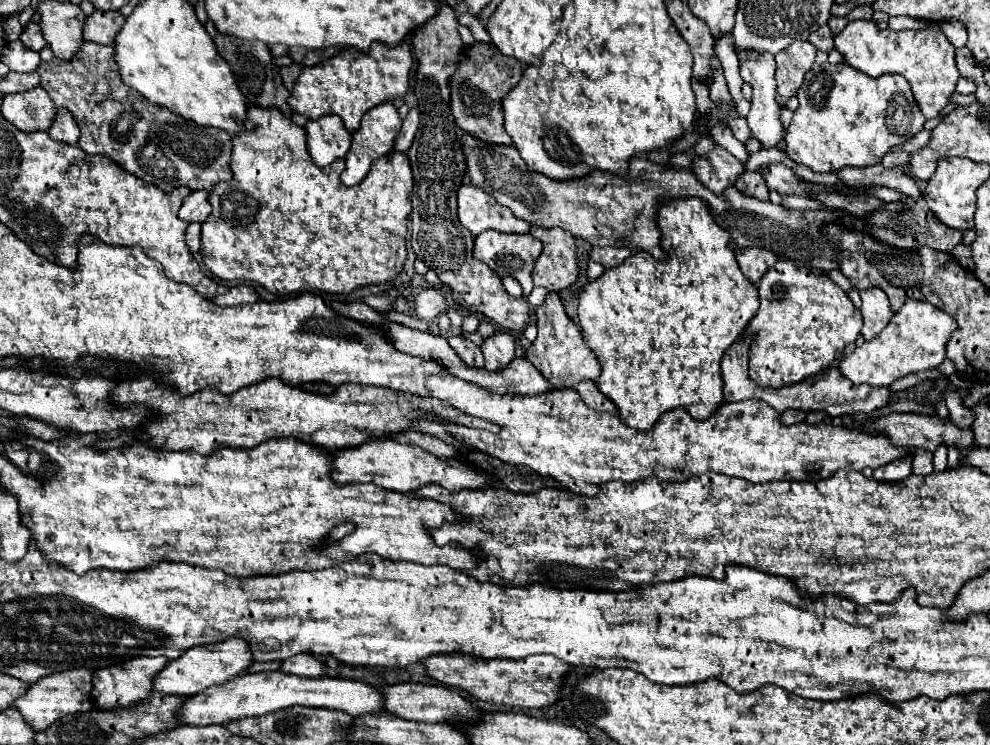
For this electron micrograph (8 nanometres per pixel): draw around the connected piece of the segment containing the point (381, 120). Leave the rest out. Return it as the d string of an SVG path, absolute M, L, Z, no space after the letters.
M391 102L379 104L373 110L369 110L361 120L359 130L353 132L353 142L351 142L351 150L347 152L347 158L345 158L345 170L341 174L341 182L345 186L359 184L367 176L371 164L377 158L383 158L393 150L393 144L395 144L395 138L397 138L399 130L401 130L401 118L397 114L397 108Z

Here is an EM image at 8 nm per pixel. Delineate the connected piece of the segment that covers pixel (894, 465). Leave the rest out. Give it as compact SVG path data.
M909 454L907 458L899 458L889 462L887 466L879 466L879 470L875 470L873 476L879 482L899 482L911 474L911 462L913 462L913 456Z

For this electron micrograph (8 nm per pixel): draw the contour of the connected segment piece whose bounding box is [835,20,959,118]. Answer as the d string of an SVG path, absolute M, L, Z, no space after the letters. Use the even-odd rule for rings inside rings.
M851 20L837 36L835 36L835 48L843 54L845 62L849 66L853 66L855 70L865 72L867 76L879 76L879 74L901 74L907 78L907 82L911 84L911 90L915 94L915 100L923 112L925 118L935 118L947 104L949 104L949 96L955 92L955 84L959 80L959 70L955 66L955 48L951 46L951 42L947 42L947 38L943 38L943 34L939 34L939 26L931 24L923 30L879 30L875 26L875 22L867 22L867 20Z

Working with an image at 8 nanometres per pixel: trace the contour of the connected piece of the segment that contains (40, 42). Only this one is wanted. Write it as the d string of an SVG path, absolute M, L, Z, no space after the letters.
M29 22L29 24L23 28L21 42L23 42L27 48L31 48L31 50L41 50L41 48L47 44L37 22Z

